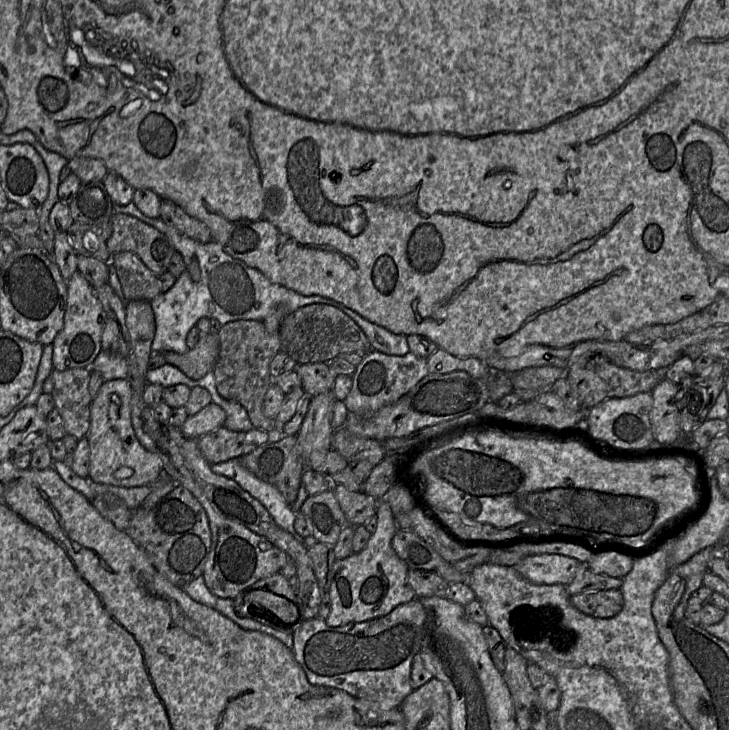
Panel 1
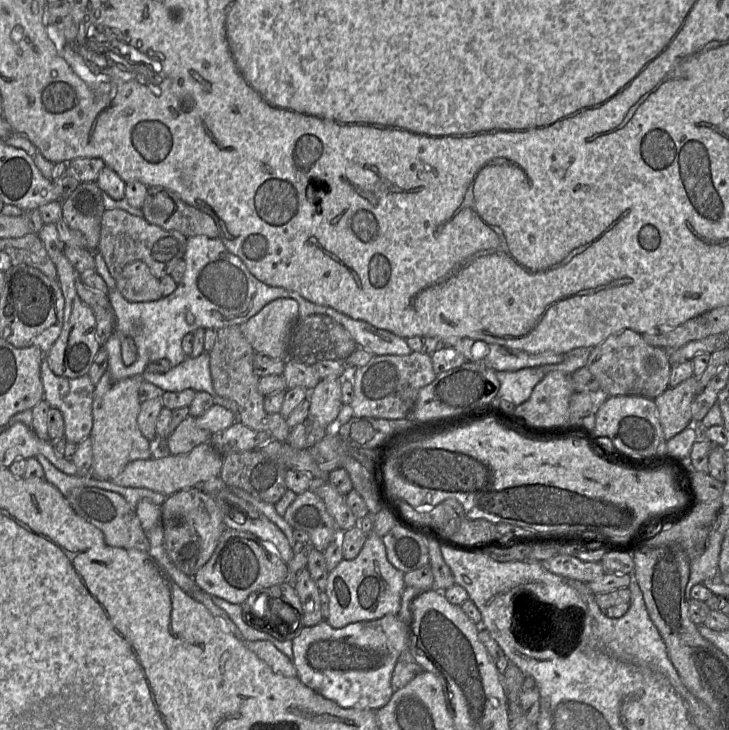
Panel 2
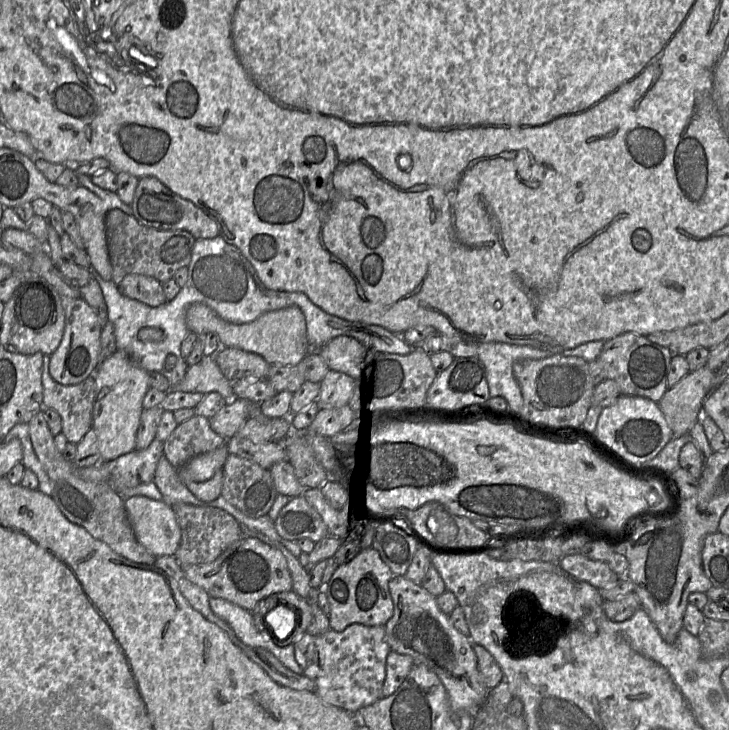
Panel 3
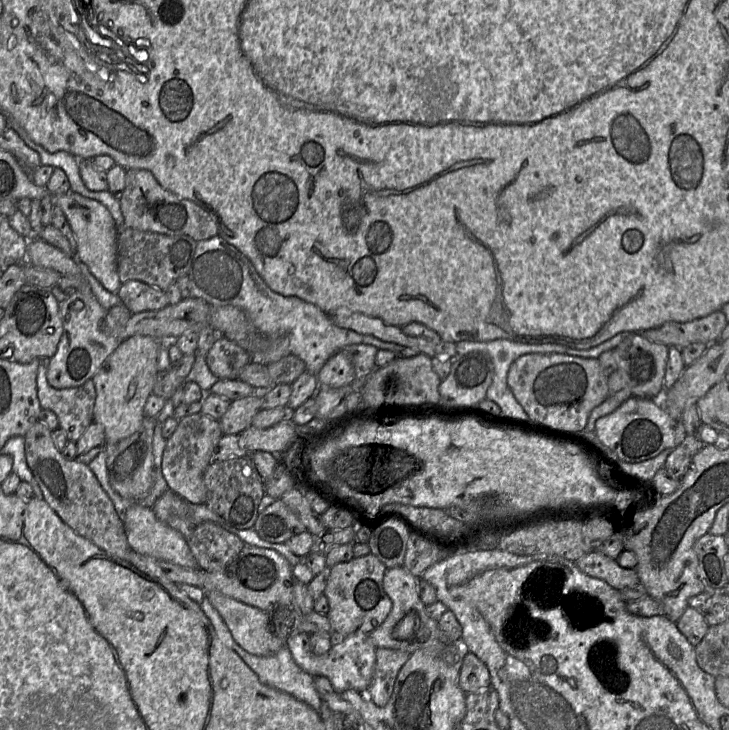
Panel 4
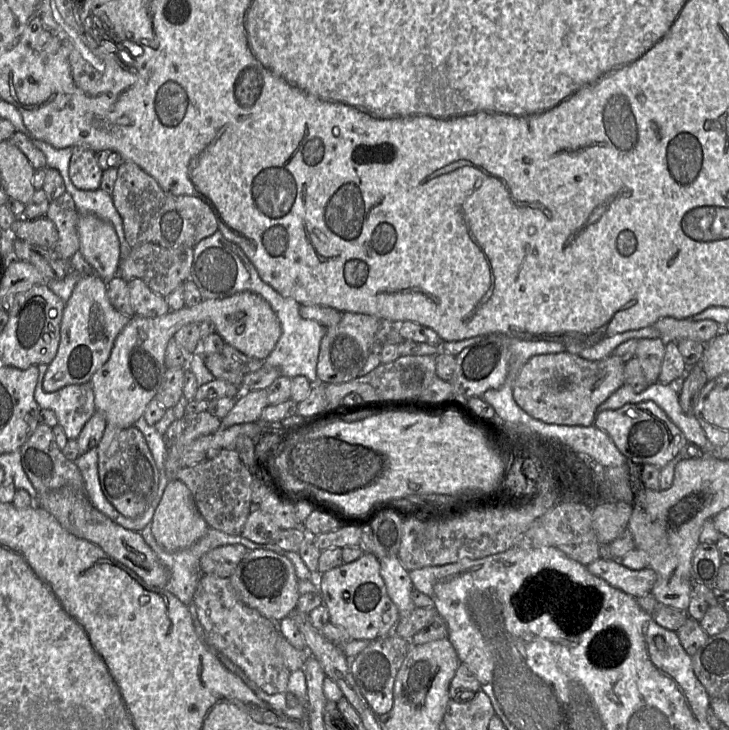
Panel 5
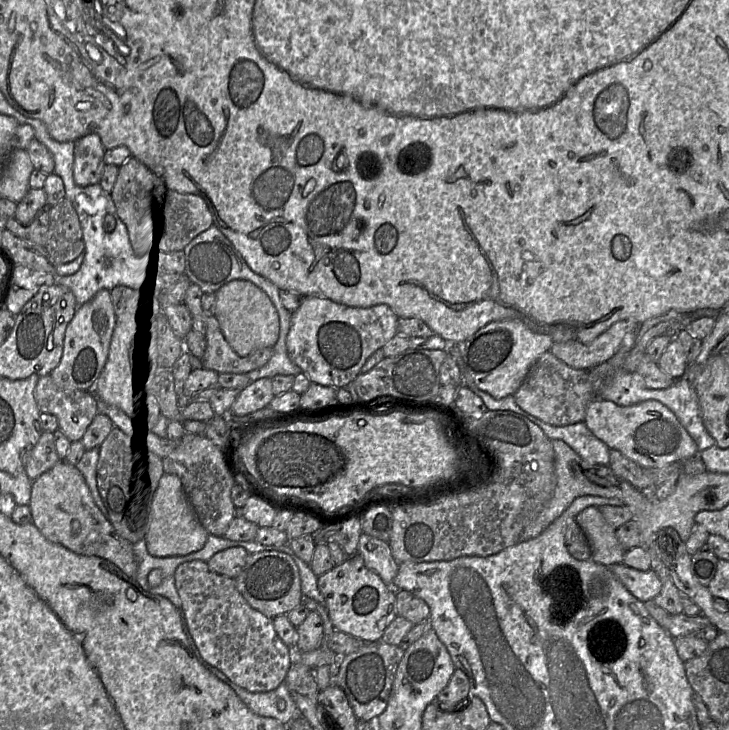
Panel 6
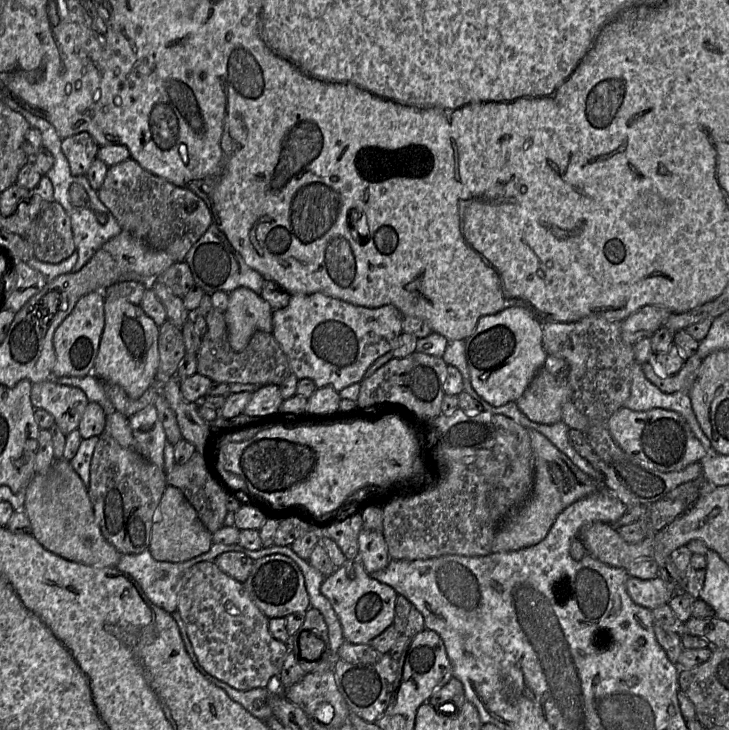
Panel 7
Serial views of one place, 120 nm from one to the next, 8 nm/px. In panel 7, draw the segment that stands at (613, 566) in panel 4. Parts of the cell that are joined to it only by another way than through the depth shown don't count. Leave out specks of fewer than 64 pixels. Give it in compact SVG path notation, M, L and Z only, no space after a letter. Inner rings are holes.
M630 576L626 582L626 589L636 604L650 610L668 603L676 592L675 587L663 576L647 580Z

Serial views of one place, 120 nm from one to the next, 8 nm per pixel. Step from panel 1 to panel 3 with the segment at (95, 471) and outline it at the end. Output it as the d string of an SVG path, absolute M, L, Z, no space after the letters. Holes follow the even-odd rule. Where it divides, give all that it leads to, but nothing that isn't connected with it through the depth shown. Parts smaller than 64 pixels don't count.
M117 349L99 363L94 372L95 399L92 411L92 429L98 439L102 462L110 462L136 450L136 433L143 410L143 399L150 388L150 373Z

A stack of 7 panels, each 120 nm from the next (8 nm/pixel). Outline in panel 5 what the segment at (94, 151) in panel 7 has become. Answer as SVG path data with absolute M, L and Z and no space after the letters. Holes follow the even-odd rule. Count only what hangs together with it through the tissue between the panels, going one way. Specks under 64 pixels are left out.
M83 145L73 147L69 177L74 186L80 190L97 190L100 188L102 174L96 152Z

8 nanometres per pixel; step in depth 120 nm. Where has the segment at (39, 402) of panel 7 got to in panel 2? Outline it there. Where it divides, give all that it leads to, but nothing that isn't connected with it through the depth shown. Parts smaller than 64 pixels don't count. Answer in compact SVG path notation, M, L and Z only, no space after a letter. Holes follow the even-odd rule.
M42 357L40 378L43 384L43 399L51 408L57 408L64 420L64 438L67 442L79 444L89 437L92 429L92 401L94 385L88 374L78 378L67 378L55 375L49 367L47 358Z

